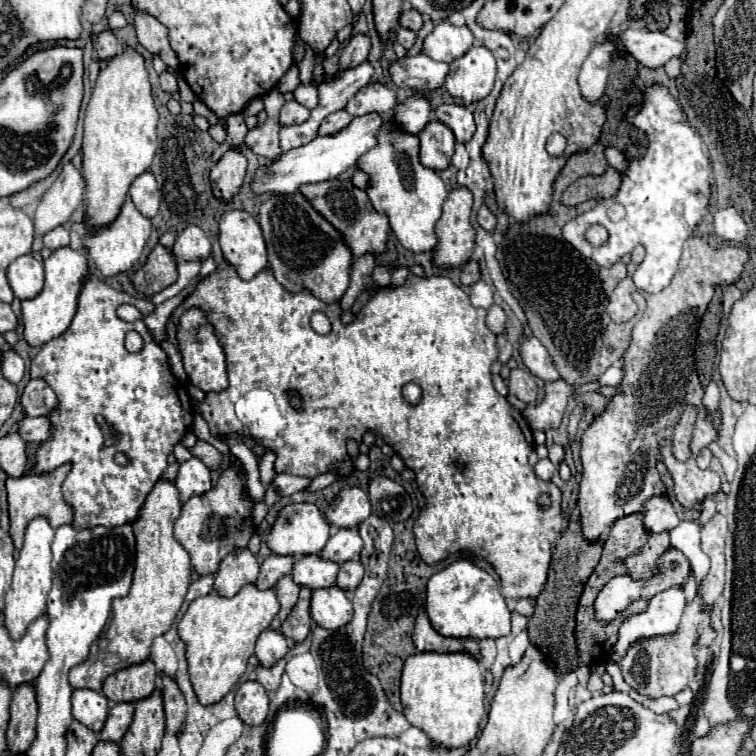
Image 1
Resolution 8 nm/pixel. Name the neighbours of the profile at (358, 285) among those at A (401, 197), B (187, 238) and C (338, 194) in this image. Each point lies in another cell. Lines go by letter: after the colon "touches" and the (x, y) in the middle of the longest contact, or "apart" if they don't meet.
A: apart
B: apart
C: touches (364, 253)

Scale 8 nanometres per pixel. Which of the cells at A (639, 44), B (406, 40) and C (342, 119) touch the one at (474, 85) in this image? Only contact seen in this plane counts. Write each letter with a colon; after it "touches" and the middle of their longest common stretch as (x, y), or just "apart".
A: apart
B: apart
C: apart

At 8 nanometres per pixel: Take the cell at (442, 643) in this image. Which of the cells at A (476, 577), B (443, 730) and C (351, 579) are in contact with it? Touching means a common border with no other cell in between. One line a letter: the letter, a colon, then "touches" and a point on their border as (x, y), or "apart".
A: touches (443, 634)
B: touches (450, 652)
C: apart

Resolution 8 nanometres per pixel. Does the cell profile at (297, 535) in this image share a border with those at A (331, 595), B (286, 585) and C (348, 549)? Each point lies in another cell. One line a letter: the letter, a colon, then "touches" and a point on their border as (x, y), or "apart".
A: apart
B: apart
C: touches (326, 543)

